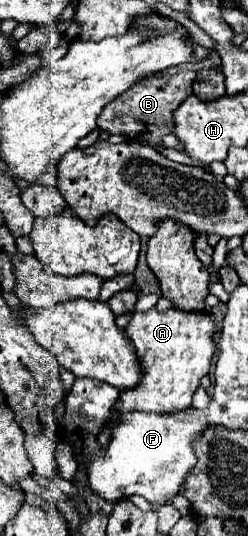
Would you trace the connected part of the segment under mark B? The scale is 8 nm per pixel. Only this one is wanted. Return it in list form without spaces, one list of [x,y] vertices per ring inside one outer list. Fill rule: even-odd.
[[[180,71],[170,77],[147,79],[136,83],[102,109],[102,115],[98,117],[98,127],[108,133],[124,133],[128,135],[128,139],[138,139],[150,147],[160,147],[162,135],[172,133],[172,111],[194,93],[192,91],[194,81],[196,81],[194,71]],[[158,127],[170,127],[170,129],[158,129]]]

